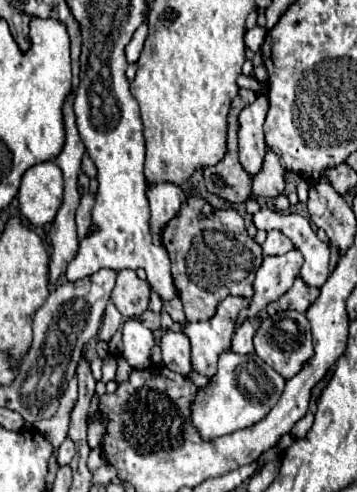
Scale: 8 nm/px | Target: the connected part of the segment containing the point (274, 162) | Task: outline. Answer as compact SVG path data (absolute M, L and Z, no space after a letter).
M268 149L262 161L262 169L254 175L252 193L256 197L276 197L284 191L284 169L278 157Z

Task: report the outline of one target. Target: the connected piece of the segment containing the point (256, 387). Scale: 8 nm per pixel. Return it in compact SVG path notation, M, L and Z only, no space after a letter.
M224 351L218 359L218 371L210 377L210 383L192 397L190 417L204 441L214 441L222 435L246 429L262 421L270 409L278 403L284 391L284 379L268 367L258 355L238 355Z

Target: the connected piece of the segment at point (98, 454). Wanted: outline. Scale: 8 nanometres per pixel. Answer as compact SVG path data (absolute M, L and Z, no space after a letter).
M96 448L91 450L87 460L87 466L91 472L94 472L98 468L100 468L103 464L106 463L107 462L102 454L101 448Z

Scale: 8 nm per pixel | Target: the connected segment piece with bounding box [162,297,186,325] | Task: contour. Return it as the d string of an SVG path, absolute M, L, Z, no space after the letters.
M174 297L170 301L164 301L162 303L162 311L166 311L174 321L186 325L186 317L184 317L184 311L182 311L182 301L178 297Z

